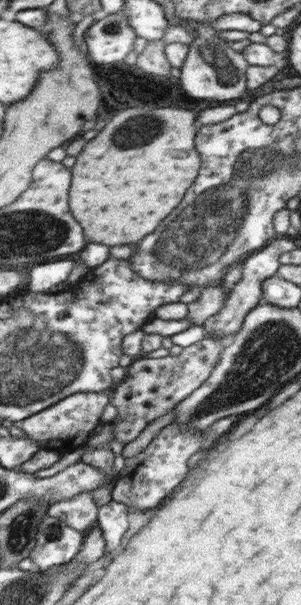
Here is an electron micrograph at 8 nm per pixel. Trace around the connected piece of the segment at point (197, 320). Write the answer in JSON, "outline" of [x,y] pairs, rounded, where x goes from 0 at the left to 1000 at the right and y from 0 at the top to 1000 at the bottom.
{"outline":[[[738,471],[684,473],[664,479],[664,489],[638,501],[618,502],[621,516],[608,527],[638,537],[674,537],[674,532],[711,521],[744,506],[754,479]]]}

